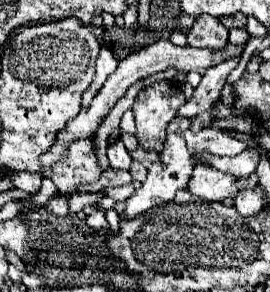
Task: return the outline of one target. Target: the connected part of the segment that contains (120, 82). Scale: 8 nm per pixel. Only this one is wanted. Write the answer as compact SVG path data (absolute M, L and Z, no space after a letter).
M160 39L160 41L154 41L152 45L146 45L146 47L138 49L138 51L134 51L134 53L130 53L126 59L120 61L118 69L108 77L108 81L106 81L104 87L98 91L98 95L94 97L94 101L92 101L92 105L88 107L88 111L80 111L80 113L68 123L66 131L58 135L56 147L52 147L52 151L50 151L48 155L42 155L40 161L42 161L42 163L54 163L56 159L60 159L60 157L66 155L66 145L68 145L70 141L80 139L80 137L88 139L88 137L94 133L94 129L102 123L102 119L110 113L110 109L116 105L116 101L118 101L118 99L128 91L128 87L134 85L136 81L146 79L146 77L150 77L150 75L154 75L154 73L166 71L166 69L170 69L170 67L176 69L178 73L184 73L184 75L190 73L190 71L198 71L198 69L210 69L210 67L214 67L214 65L226 61L226 59L240 57L242 51L244 51L244 45L230 45L230 43L228 43L228 45L222 47L222 49L194 49L194 47L176 47L176 45L172 45L170 41Z

